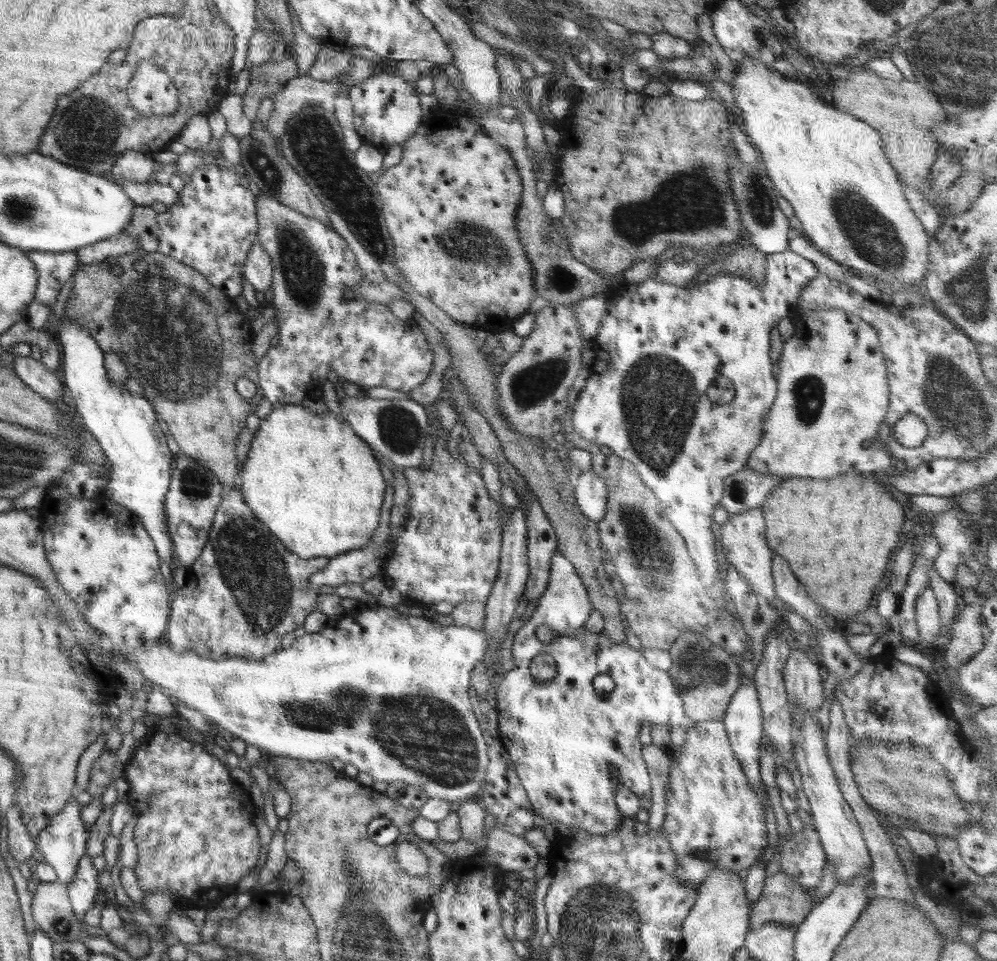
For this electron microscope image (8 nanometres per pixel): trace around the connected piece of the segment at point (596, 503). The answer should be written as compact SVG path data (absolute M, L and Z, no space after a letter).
M592 470L582 471L574 487L574 498L582 515L592 522L606 515L607 488L602 476Z

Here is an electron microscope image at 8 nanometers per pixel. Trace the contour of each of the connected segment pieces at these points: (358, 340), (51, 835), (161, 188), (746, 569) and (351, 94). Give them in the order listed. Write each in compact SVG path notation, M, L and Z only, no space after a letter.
M270 194L255 196L257 216L256 242L270 256L274 275L269 291L270 313L280 319L278 344L257 362L258 391L269 399L273 408L279 405L302 404L312 392L323 386L326 379L337 377L360 386L363 390L373 386L400 390L409 393L418 388L430 375L434 362L434 345L419 329L418 316L400 320L391 313L387 305L370 303L358 298L343 298L346 289L354 287L364 273L355 255L332 224L326 226L318 218L300 214L272 198Z
M75 786L74 793L73 796L70 797L69 804L66 804L65 808L62 809L62 812L58 813L57 816L51 818L53 822L51 822L49 828L46 828L46 830L41 833L41 836L35 841L38 852L44 855L46 863L52 866L56 871L57 881L66 885L69 885L69 882L74 880L74 876L77 876L81 857L84 856L84 852L86 852L86 840L88 840L88 830L86 830L86 826L84 826L84 822L82 822L82 818L80 817L82 808L80 808L80 804L76 802L76 794L80 791L82 791L82 789L78 789L78 787Z
M112 172L104 174L110 181L120 185L124 193L138 205L151 207L154 202L162 202L166 207L174 206L178 202L178 192L169 184L161 184L154 179L146 183L138 182L116 182Z
M761 507L750 508L742 513L732 515L721 526L720 544L722 544L725 558L736 568L736 572L746 580L752 591L762 594L768 601L775 600L777 594L772 576L772 551L767 543L766 523Z
M376 74L358 85L352 85L345 93L354 106L354 128L362 143L374 146L386 154L390 145L402 145L422 124L424 112L421 109L418 94L412 83L390 74Z

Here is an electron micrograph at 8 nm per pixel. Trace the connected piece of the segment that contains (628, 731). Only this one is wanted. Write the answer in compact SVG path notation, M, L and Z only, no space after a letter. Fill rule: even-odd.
M555 553L550 558L549 578L536 607L522 623L525 626L549 626L559 635L548 643L540 641L534 632L514 636L512 660L516 667L504 673L502 682L492 693L500 739L504 741L505 750L510 755L534 814L544 817L552 826L561 822L568 828L576 827L588 833L606 835L614 831L620 817L624 817L615 801L620 786L628 788L638 798L642 795L652 798L647 766L643 760L644 746L639 738L643 723L648 722L650 726L665 725L668 728L680 726L686 730L695 726L695 721L686 716L682 698L667 671L652 666L640 650L630 647L626 642L614 644L603 633L583 632L582 628L592 614L593 606L574 566L561 553ZM542 652L554 657L557 669L557 675L546 682L538 682L529 669L532 658ZM598 674L608 674L615 682L609 698L601 698L594 690L592 682Z

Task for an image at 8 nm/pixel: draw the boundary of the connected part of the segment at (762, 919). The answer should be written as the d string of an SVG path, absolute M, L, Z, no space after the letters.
M780 870L765 878L760 897L751 906L749 928L755 931L771 922L800 926L813 905L806 889Z

